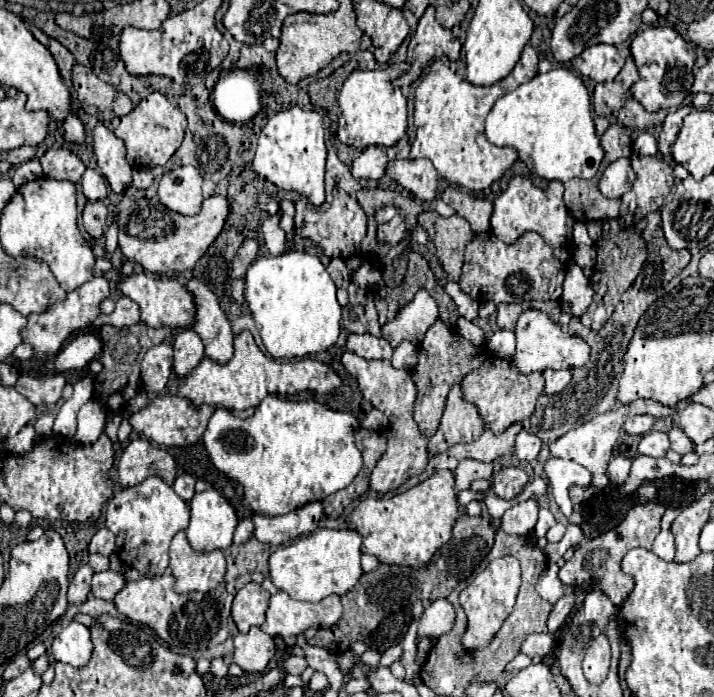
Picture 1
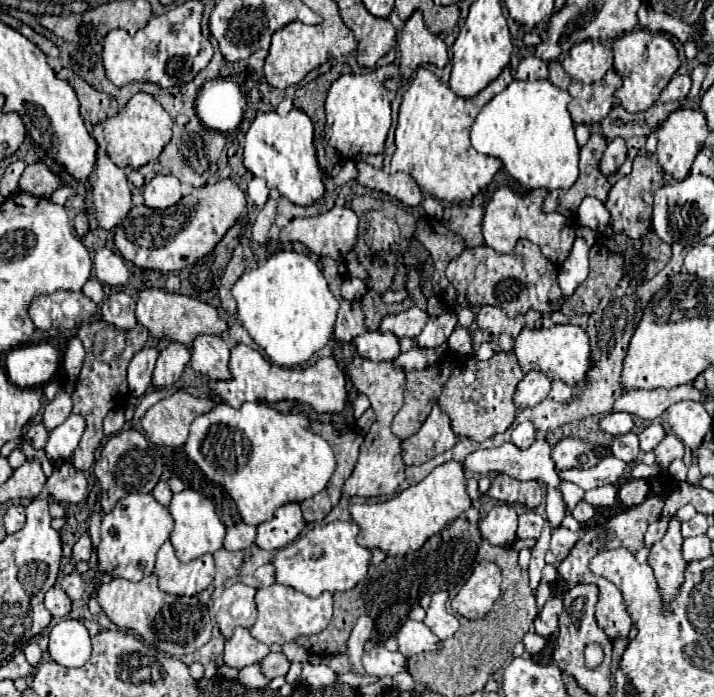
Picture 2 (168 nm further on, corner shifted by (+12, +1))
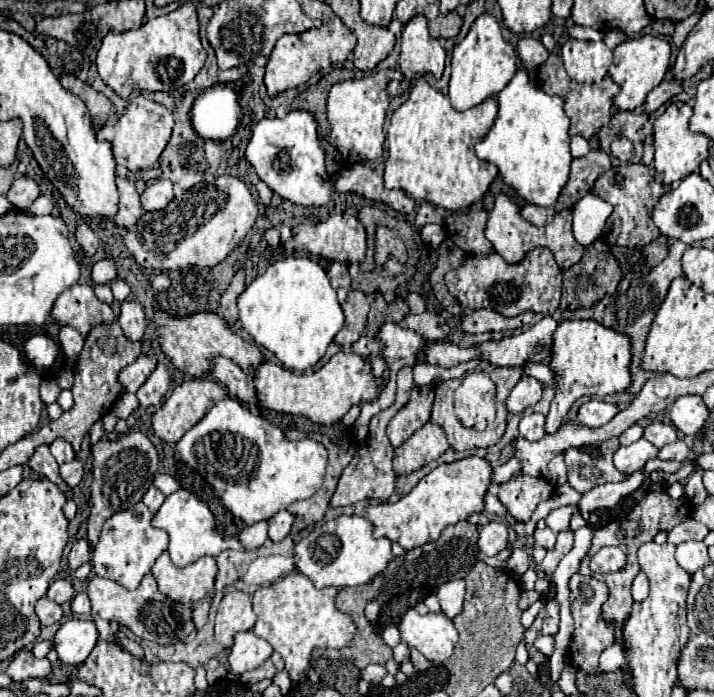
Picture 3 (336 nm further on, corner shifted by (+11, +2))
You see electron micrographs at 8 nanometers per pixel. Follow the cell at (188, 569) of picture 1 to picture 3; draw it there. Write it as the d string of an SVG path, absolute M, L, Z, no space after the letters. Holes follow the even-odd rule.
M163 552L155 560L151 574L157 580L161 594L165 594L169 600L175 600L181 604L193 604L205 598L213 590L217 564L215 564L215 558L203 556L185 568L175 568L171 564L169 554Z

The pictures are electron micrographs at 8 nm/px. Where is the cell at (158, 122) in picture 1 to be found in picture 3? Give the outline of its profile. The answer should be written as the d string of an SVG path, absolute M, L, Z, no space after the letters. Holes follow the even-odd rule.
M135 96L129 102L125 114L119 118L119 122L115 126L103 126L97 132L97 138L113 144L113 154L115 154L117 164L125 166L131 172L139 172L139 170L151 168L159 160L163 148L169 142L171 128L173 128L173 118L165 106L153 100L147 100L143 96Z

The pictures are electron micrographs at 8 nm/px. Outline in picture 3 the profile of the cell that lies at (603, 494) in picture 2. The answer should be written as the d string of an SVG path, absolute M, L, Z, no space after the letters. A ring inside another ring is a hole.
M561 506L561 508L553 510L553 512L545 518L547 526L549 526L555 534L559 534L561 530L565 530L565 528L567 528L567 524L569 524L569 518L571 518L571 512L573 512L573 510L575 510L575 506Z

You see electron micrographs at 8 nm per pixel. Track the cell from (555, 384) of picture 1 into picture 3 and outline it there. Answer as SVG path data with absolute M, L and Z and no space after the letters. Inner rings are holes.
M523 376L507 396L507 412L521 414L527 406L533 406L535 402L541 400L541 392L543 392L543 386L539 380L531 376Z

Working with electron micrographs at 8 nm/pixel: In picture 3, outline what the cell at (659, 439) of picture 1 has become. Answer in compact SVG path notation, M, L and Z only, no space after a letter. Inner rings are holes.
M651 422L647 428L645 428L645 434L643 434L645 440L649 440L653 446L661 448L665 444L671 444L671 442L677 442L677 430L669 424L663 424L663 422Z

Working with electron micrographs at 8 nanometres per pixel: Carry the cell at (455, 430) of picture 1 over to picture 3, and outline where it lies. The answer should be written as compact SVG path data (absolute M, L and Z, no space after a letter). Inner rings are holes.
M427 422L421 430L417 430L407 442L395 448L393 456L393 472L397 476L411 474L421 466L437 460L443 452L449 450L445 432L441 426Z

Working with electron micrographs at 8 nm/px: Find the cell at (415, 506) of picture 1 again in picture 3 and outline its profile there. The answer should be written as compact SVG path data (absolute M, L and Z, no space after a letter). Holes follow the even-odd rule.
M469 456L431 470L407 496L395 504L377 504L367 508L367 520L375 526L375 538L391 538L405 550L413 550L427 542L435 542L443 528L467 520L475 512L483 512L485 494L493 484L493 466L489 460Z

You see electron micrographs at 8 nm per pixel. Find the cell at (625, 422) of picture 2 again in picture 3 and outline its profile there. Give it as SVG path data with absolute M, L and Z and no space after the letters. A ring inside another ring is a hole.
M589 400L589 402L585 402L585 404L579 406L575 422L579 426L599 428L599 426L607 424L617 412L619 412L619 408L615 404L607 404L603 400Z

